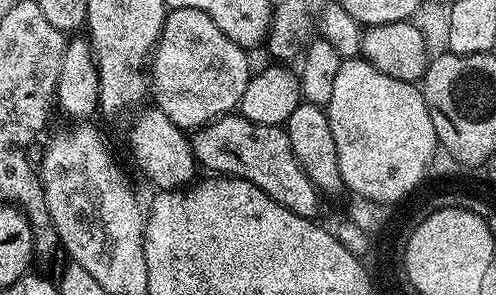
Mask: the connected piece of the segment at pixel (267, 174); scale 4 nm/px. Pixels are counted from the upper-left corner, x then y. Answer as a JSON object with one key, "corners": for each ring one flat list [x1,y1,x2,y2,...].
{"corners":[[229,113,213,119,204,127,191,132,190,142,197,164,205,172,220,177,245,179,262,189,278,205,312,219,316,211,317,189,308,189,311,181,298,165,294,149,290,149,287,130,283,126,258,125,242,114]]}

